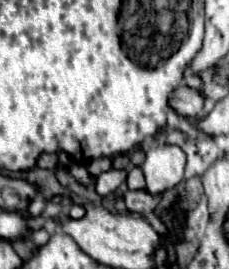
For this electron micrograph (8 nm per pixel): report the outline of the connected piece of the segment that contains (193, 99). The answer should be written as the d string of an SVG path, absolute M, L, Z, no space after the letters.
M179 86L171 98L169 98L169 106L183 118L197 118L203 110L203 96L199 96L197 90L191 90L187 86Z

